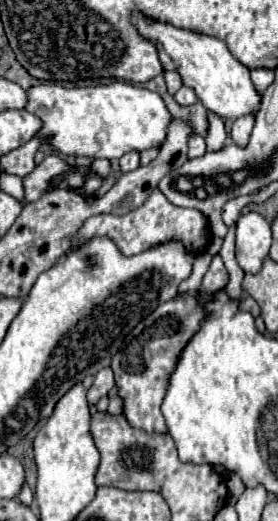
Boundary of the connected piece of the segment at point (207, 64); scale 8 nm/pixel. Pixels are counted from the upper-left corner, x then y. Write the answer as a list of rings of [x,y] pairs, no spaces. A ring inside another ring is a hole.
[[[134,16],[132,22],[144,38],[156,44],[164,70],[178,72],[184,84],[196,92],[196,96],[210,112],[218,114],[220,118],[228,118],[232,122],[240,116],[258,112],[262,94],[254,88],[250,80],[250,70],[230,54],[228,46],[222,40],[204,34],[194,34],[190,30],[174,28],[170,24],[162,24],[146,16]]]

